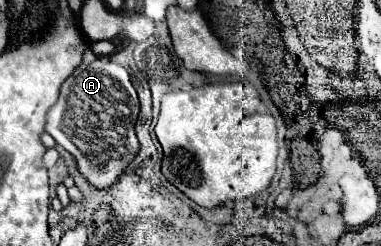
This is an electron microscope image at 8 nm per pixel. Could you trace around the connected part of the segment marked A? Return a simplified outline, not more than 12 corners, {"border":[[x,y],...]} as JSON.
{"border":[[107,56],[77,66],[45,132],[107,188],[139,152],[139,100]]}

